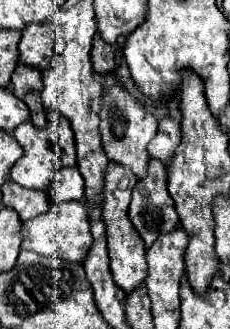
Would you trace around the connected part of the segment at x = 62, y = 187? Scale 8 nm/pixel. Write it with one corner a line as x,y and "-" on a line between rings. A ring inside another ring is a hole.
61,168
61,178
53,182
49,194
57,200
81,200
85,196
81,172
77,168

